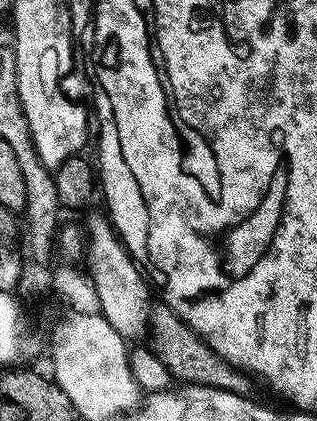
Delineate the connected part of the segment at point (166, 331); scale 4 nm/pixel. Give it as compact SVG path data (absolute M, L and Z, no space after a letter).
M158 302L150 307L147 340L153 343L150 344L152 352L159 358L159 362L163 362L163 366L167 366L174 381L181 380L177 382L182 385L211 386L240 396L250 395L250 377L241 369L234 368L219 354L215 354L213 347L206 340L202 340L199 334L195 334L195 330L191 330L191 326L187 326L187 322L183 322L183 318L179 318L179 314L175 314L175 310L171 310L169 304Z

